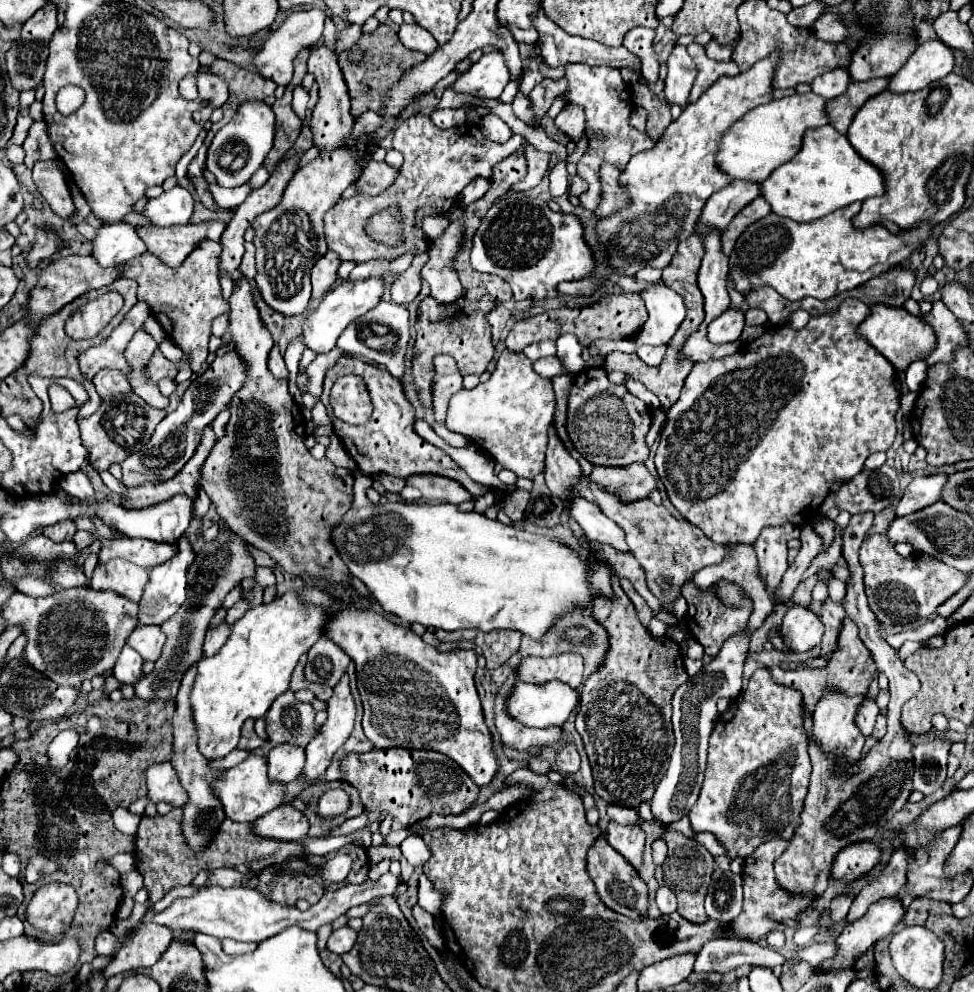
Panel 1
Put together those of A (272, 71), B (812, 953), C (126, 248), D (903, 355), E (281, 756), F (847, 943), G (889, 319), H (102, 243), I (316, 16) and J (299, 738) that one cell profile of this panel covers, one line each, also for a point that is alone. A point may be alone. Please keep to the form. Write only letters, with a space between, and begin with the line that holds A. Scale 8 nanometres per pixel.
A I
B
C H
D G
E
F
J

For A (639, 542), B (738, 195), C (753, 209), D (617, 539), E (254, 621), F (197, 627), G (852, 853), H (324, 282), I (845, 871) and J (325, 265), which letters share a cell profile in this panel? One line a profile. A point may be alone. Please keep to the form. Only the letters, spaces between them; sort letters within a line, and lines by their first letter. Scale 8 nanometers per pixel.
A
B
C
D
E
F
G I
H J

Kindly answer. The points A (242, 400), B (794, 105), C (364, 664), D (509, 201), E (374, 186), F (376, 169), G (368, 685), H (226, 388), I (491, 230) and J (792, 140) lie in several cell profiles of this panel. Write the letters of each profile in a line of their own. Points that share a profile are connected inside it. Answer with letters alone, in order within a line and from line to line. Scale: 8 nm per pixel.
A
B J
C G
D I
E F
H

